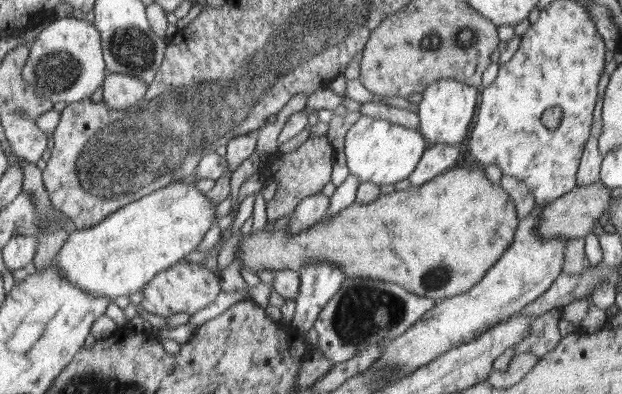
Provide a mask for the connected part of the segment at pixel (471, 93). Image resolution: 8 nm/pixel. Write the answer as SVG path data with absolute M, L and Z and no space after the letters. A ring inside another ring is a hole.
M449 78L435 80L422 92L422 100L417 104L415 111L420 118L419 132L433 144L449 144L451 147L462 147L467 136L469 124L475 114L477 106L477 88Z

